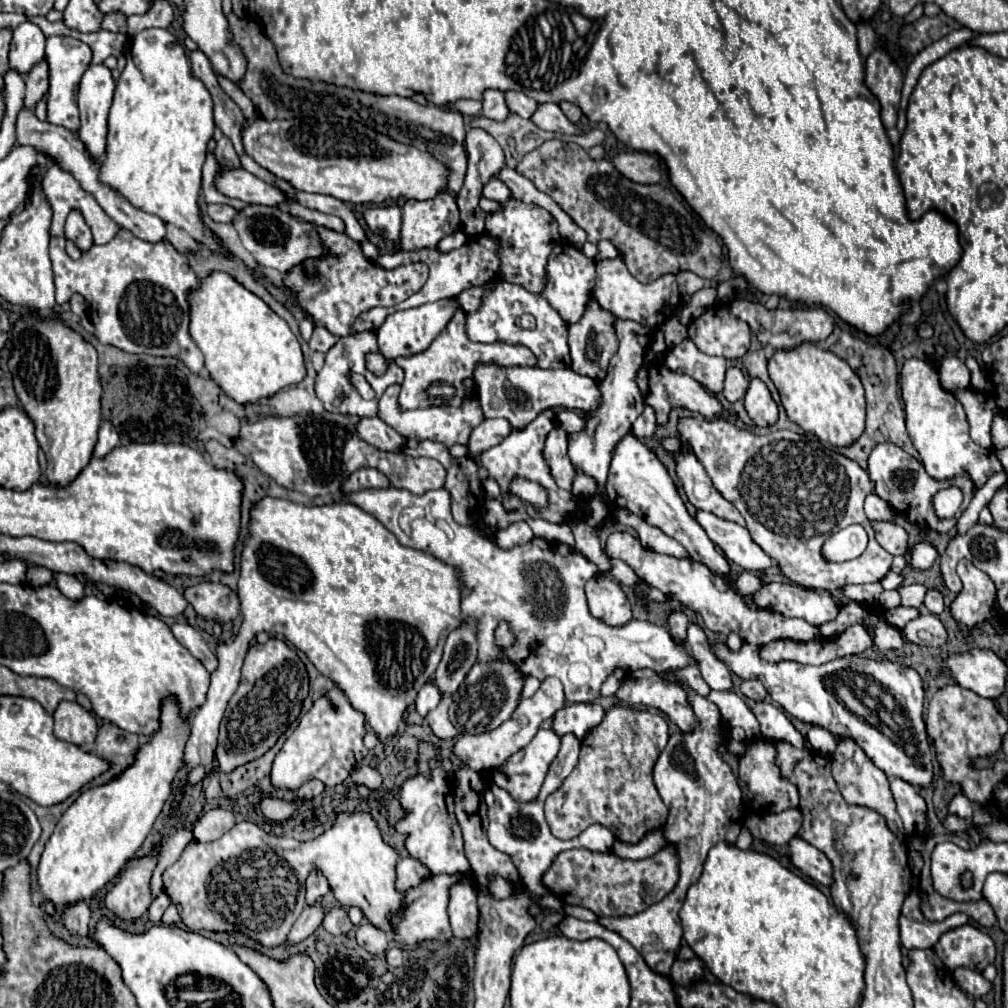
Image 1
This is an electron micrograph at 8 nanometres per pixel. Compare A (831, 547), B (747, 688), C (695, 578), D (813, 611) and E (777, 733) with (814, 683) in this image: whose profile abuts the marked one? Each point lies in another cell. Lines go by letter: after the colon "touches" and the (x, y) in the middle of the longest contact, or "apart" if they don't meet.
A: apart
B: touches (755, 679)
C: touches (751, 643)
D: apart
E: touches (783, 709)

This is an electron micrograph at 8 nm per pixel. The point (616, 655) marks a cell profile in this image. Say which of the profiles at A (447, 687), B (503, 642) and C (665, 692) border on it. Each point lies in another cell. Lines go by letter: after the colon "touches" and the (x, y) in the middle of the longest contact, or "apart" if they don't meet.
A: touches (475, 635)
B: touches (510, 630)
C: touches (644, 668)

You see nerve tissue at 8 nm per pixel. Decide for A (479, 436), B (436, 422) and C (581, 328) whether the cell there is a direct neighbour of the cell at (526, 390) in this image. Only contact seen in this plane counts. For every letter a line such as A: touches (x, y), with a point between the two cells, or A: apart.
A: touches (501, 418)
B: touches (481, 410)
C: touches (584, 375)

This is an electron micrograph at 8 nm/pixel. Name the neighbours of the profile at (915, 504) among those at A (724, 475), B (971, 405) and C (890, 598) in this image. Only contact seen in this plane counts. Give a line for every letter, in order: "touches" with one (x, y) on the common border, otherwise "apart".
A: touches (871, 479)
B: apart
C: apart

